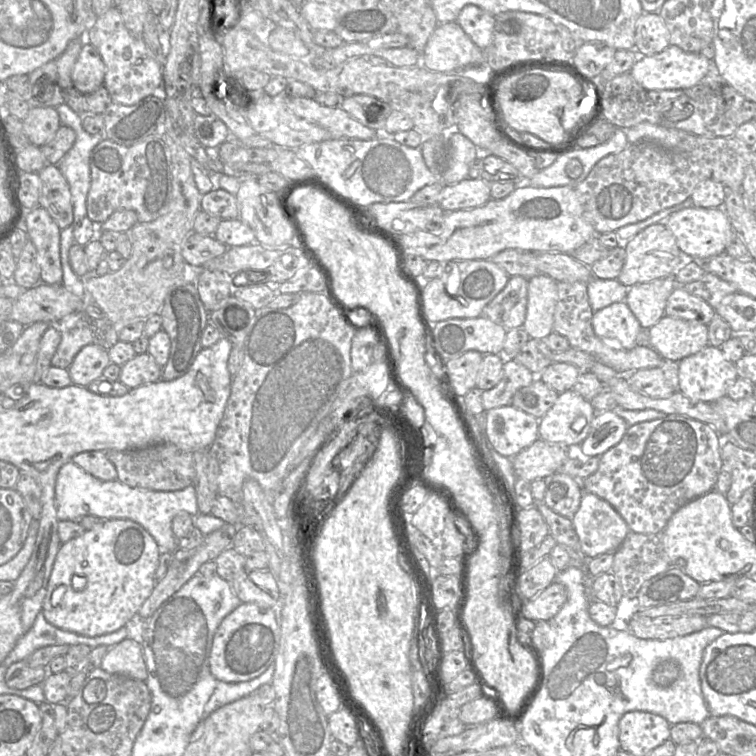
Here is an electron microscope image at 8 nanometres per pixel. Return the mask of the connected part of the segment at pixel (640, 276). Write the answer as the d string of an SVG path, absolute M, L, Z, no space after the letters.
M654 223L638 232L629 240L623 242L626 252L624 265L618 280L625 286L631 287L638 283L674 274L684 262L684 255L677 245L677 240L664 223Z

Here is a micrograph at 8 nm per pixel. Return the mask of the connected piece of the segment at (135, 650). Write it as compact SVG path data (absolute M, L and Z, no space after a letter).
M126 638L110 647L104 656L101 669L110 673L146 681L147 667L141 644L134 639Z

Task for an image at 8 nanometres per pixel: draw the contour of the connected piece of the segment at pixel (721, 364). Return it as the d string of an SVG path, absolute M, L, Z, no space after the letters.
M709 344L677 363L677 378L678 390L685 396L712 403L727 395L738 374L735 363L725 357L720 347Z

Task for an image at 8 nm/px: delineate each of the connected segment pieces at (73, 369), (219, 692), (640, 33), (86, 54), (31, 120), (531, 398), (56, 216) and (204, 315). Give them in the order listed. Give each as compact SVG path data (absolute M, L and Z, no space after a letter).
M96 344L84 346L68 368L71 382L87 387L102 376L103 370L110 364L108 350Z
M274 663L260 676L244 682L218 681L215 690L204 708L204 718L215 710L241 698L250 696L261 685L271 683L275 672Z
M644 12L635 28L634 49L639 56L657 54L669 45L669 31L658 12Z
M84 42L72 70L72 86L83 95L104 86L105 64L98 50Z
M31 107L22 125L30 144L41 147L55 135L61 123L55 107Z
M536 377L530 385L515 392L511 405L540 420L553 406L558 395L559 393Z
M46 164L39 172L38 206L44 208L62 230L73 223L73 207L68 182L57 165Z
M178 280L167 294L159 314L162 328L169 336L171 347L168 361L162 368L161 379L175 380L186 374L194 359L202 349L201 339L209 323L209 312L205 309L196 287L192 281Z

